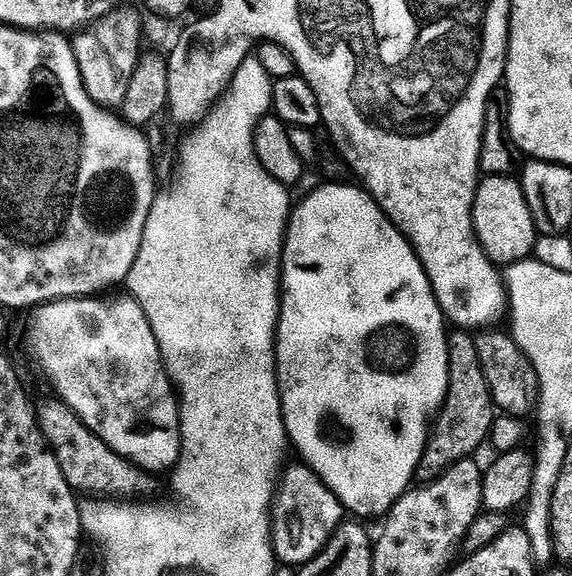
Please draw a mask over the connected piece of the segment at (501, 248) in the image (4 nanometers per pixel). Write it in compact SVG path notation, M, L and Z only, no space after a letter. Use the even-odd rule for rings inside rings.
M486 176L478 184L473 200L473 230L477 233L477 242L485 254L498 266L514 265L516 261L526 260L534 252L539 232L516 176Z

